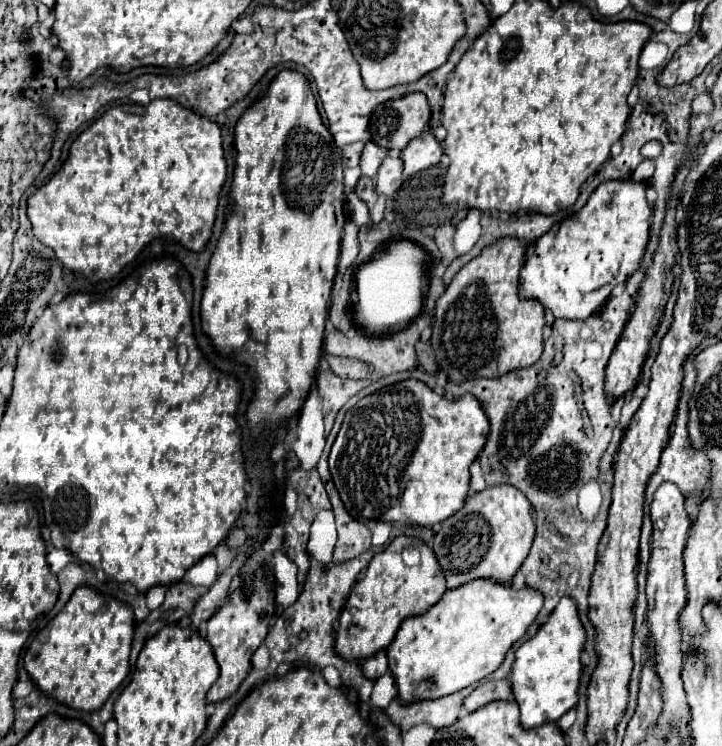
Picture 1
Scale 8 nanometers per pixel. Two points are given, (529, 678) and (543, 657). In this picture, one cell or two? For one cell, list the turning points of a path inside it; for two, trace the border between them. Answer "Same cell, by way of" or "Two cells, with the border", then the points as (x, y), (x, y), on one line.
Same cell, by way of (537, 668)

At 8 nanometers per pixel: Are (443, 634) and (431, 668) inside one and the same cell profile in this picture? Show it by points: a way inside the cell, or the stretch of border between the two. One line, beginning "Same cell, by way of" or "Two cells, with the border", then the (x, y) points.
Same cell, by way of (440, 651)

